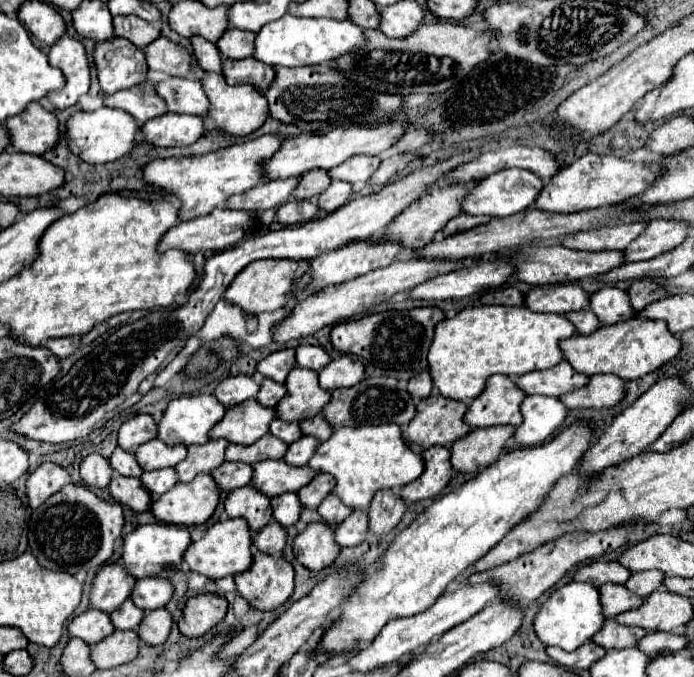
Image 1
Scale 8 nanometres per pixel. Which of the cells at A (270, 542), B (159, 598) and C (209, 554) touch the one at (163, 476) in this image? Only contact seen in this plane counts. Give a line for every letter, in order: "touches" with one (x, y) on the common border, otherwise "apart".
A: apart
B: apart
C: apart

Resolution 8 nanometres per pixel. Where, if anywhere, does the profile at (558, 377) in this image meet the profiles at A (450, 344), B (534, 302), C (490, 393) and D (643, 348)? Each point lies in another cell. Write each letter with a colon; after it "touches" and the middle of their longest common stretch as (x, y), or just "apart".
A: touches (539, 369)
B: apart
C: touches (519, 387)
D: touches (575, 370)

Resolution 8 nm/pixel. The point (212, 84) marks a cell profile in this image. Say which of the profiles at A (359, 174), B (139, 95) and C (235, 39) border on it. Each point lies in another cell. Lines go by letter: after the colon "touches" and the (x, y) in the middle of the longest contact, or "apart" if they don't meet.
A: apart
B: apart
C: apart

